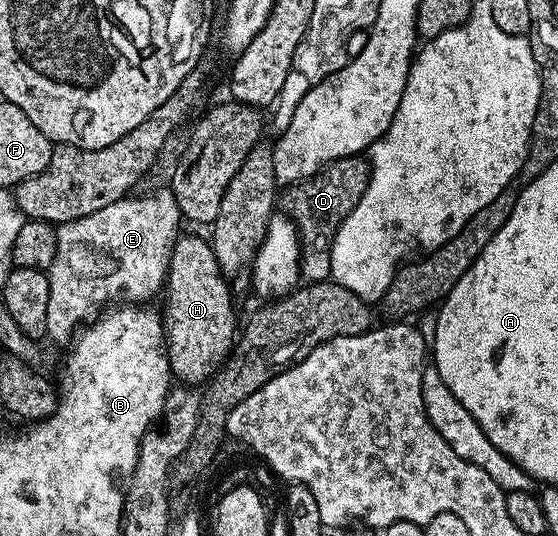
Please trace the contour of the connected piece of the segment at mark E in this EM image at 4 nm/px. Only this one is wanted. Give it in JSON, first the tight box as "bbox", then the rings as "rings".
{"bbox":[47,189,182,342],"rings":[[[171,189],[132,198],[119,199],[106,205],[106,209],[98,209],[98,213],[56,227],[56,252],[47,270],[50,281],[47,338],[62,342],[68,335],[68,327],[83,324],[99,303],[109,302],[108,295],[112,301],[119,300],[116,299],[119,295],[129,295],[132,301],[148,301],[159,287],[161,290],[165,286],[168,256],[182,231],[178,201]]]}

